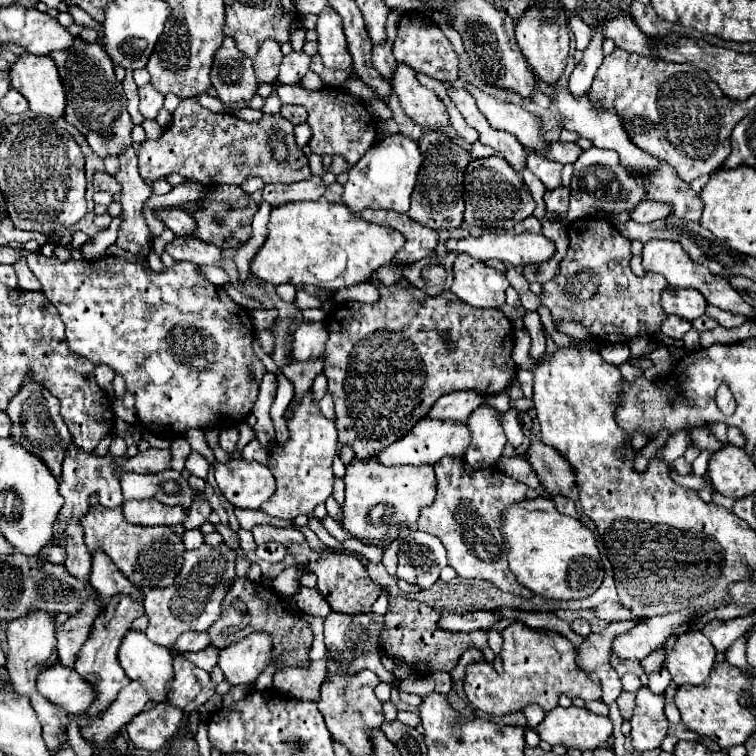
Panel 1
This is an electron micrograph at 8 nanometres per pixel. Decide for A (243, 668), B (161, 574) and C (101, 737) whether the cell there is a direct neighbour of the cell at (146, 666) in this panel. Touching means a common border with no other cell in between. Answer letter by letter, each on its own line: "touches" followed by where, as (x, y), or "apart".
A: apart
B: apart
C: touches (144, 688)

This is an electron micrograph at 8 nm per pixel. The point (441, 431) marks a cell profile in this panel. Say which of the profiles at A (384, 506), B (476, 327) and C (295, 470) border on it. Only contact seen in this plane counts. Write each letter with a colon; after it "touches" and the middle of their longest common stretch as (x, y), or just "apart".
A: touches (397, 464)
B: touches (393, 440)
C: apart

